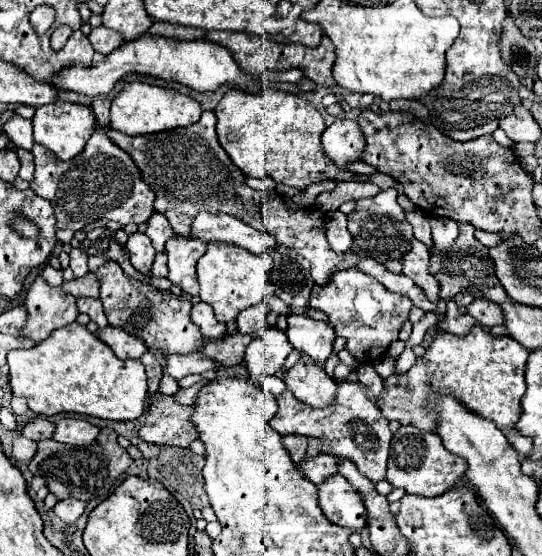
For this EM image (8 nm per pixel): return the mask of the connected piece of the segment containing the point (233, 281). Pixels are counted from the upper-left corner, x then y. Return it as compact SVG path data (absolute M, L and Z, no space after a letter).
M207 244L207 252L197 262L197 280L201 286L201 300L207 302L219 322L231 322L237 314L249 306L259 304L269 290L271 256L253 256L237 246Z

